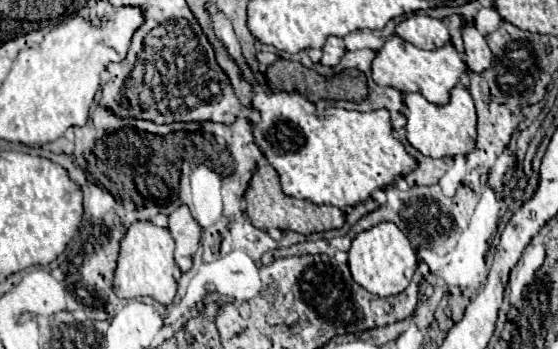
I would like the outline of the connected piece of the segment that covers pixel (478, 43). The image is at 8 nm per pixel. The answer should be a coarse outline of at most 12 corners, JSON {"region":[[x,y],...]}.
{"region":[[464,26],[466,64],[470,72],[484,72],[492,64],[486,38]]}

